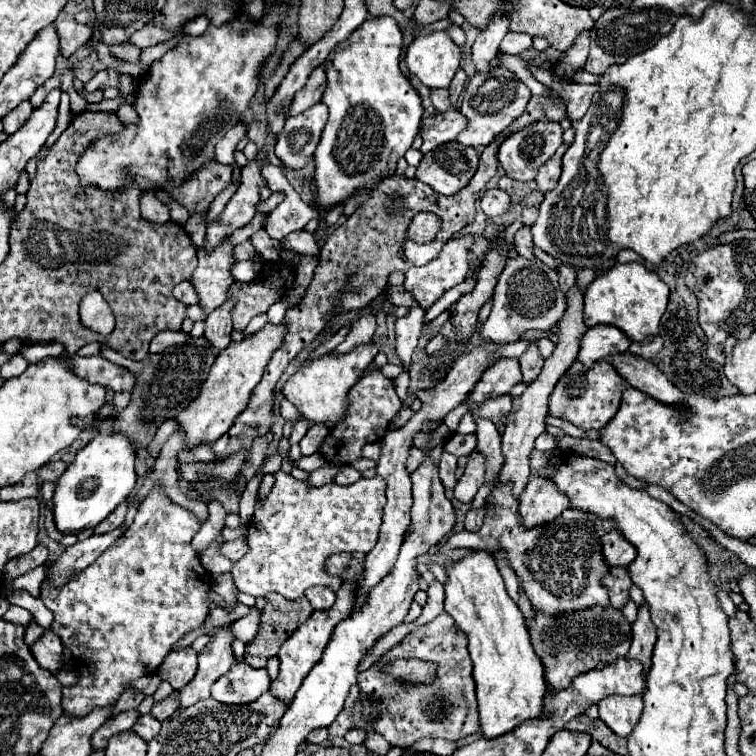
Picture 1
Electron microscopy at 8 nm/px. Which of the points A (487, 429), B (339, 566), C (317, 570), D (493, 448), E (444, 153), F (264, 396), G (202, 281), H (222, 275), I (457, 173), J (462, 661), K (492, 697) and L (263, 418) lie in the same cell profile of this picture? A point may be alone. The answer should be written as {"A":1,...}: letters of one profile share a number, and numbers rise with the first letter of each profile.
{"A":1,"B":2,"C":3,"D":1,"E":4,"F":5,"G":6,"H":6,"I":4,"J":7,"K":8,"L":5}

